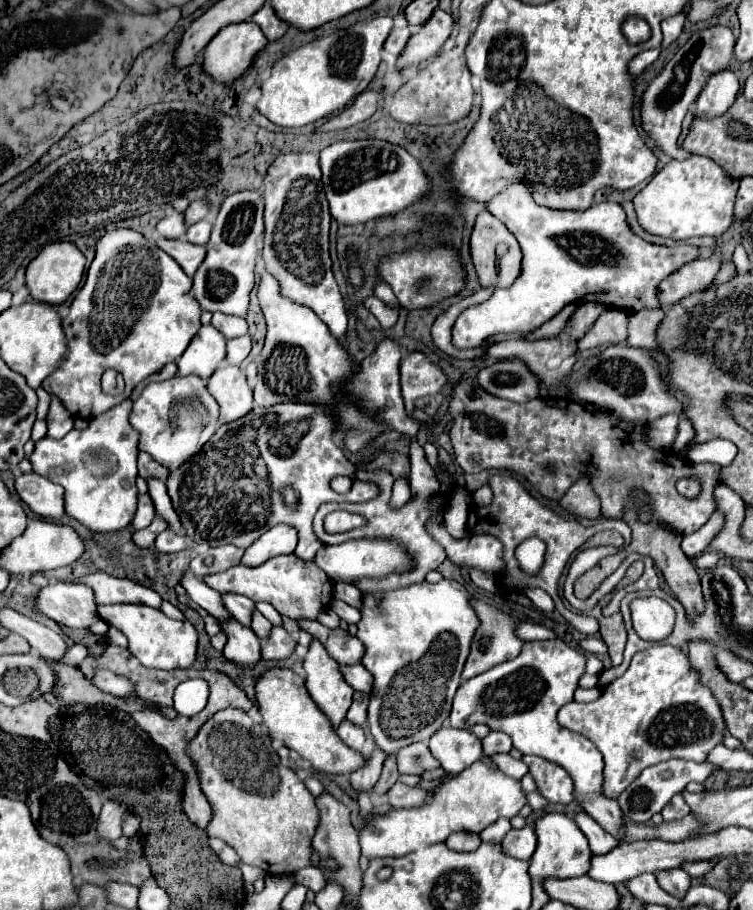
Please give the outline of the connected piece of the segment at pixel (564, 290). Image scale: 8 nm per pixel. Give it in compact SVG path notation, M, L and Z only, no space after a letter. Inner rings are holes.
M523 182L509 184L503 192L487 202L487 210L499 218L511 234L517 238L523 250L523 270L521 276L509 288L495 288L491 298L465 308L453 324L453 346L461 350L477 348L485 340L495 334L511 334L511 332L531 332L555 316L565 304L571 302L597 302L607 308L619 308L629 314L639 310L657 310L661 302L657 298L659 284L677 272L687 262L693 262L699 254L697 246L659 246L643 240L637 236L629 224L625 210L617 202L603 202L593 204L589 210L583 212L567 212L567 210L551 210L541 208L533 202L531 190Z

